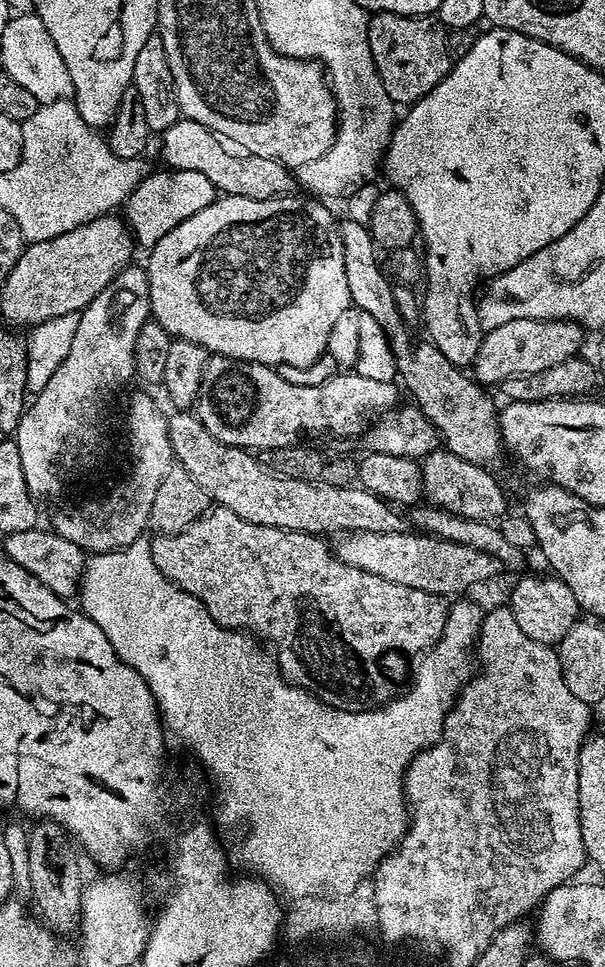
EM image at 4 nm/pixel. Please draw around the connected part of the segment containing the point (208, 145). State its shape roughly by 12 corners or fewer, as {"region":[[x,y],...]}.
{"region":[[180,119],[159,140],[169,169],[198,170],[225,196],[287,197],[293,173],[227,152],[216,133]]}

